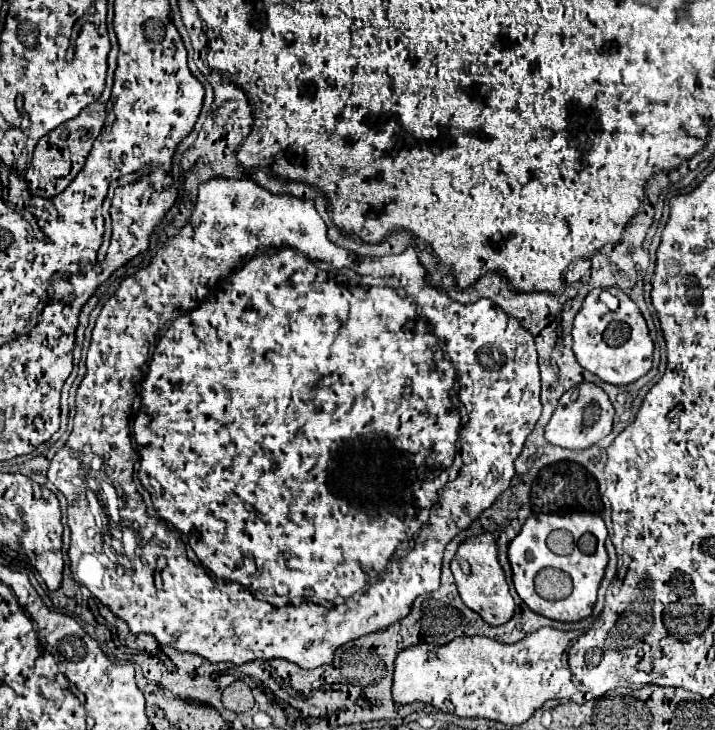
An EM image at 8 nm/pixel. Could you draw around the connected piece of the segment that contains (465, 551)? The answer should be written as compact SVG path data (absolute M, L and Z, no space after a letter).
M483 533L461 543L457 555L451 561L451 571L459 589L461 601L470 609L481 615L481 619L489 625L503 625L513 617L515 611L514 599L509 593L505 573L497 561L497 545L493 535Z

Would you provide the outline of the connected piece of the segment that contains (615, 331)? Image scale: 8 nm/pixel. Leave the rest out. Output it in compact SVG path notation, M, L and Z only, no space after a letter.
M593 289L585 297L579 313L575 315L571 335L573 335L573 353L577 357L577 363L589 373L597 375L601 381L623 387L635 383L651 369L653 341L649 337L649 329L645 325L639 307L627 297L627 293L613 289L613 295L619 299L619 307L613 313L603 315L603 307L597 303L599 293L597 289Z

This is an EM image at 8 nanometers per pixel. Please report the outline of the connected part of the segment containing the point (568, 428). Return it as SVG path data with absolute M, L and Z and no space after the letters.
M585 383L581 387L575 387L573 391L567 391L559 399L553 417L545 427L545 439L557 447L581 451L581 449L589 449L597 441L607 437L611 433L611 423L613 423L613 405L609 397L601 387L593 383Z

